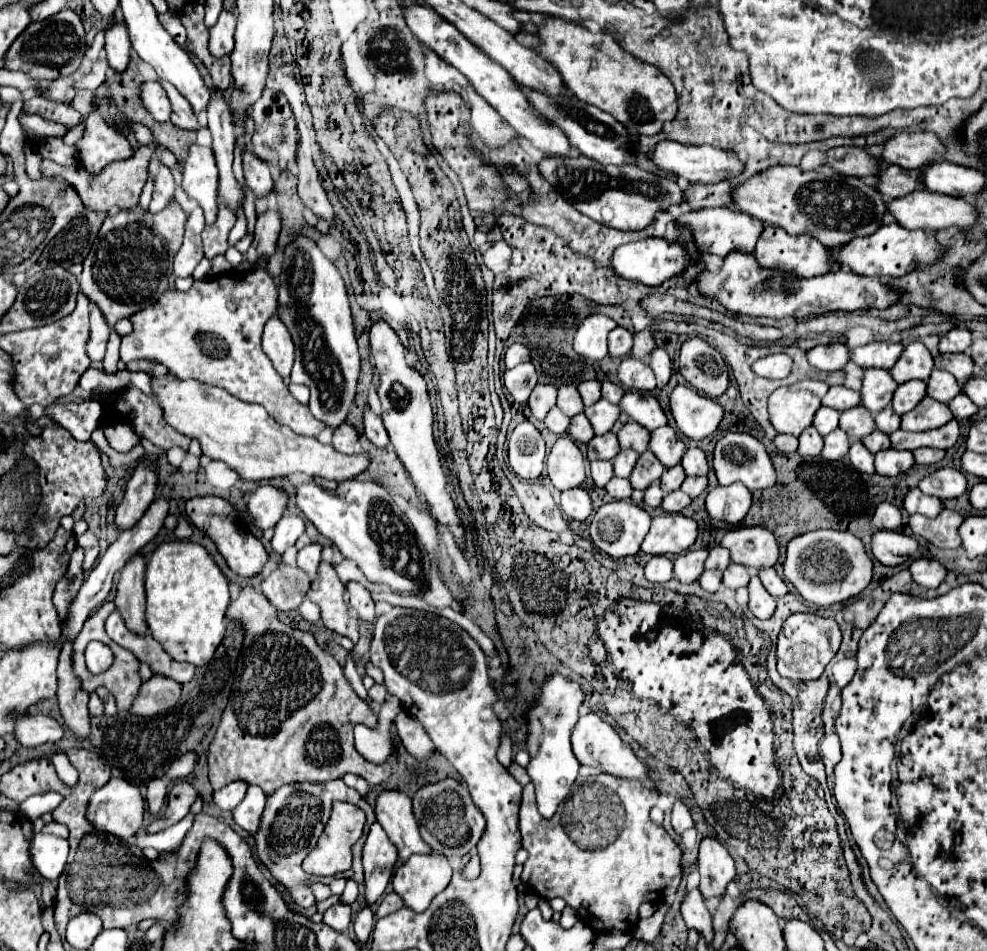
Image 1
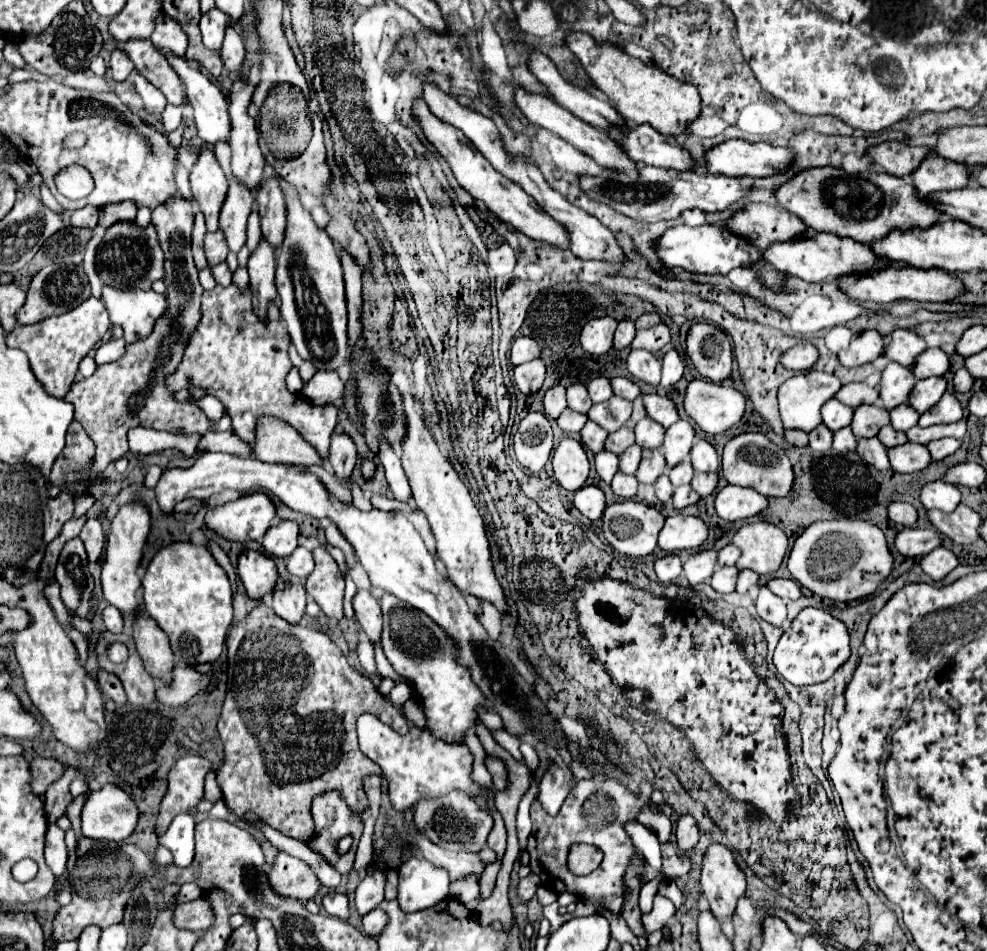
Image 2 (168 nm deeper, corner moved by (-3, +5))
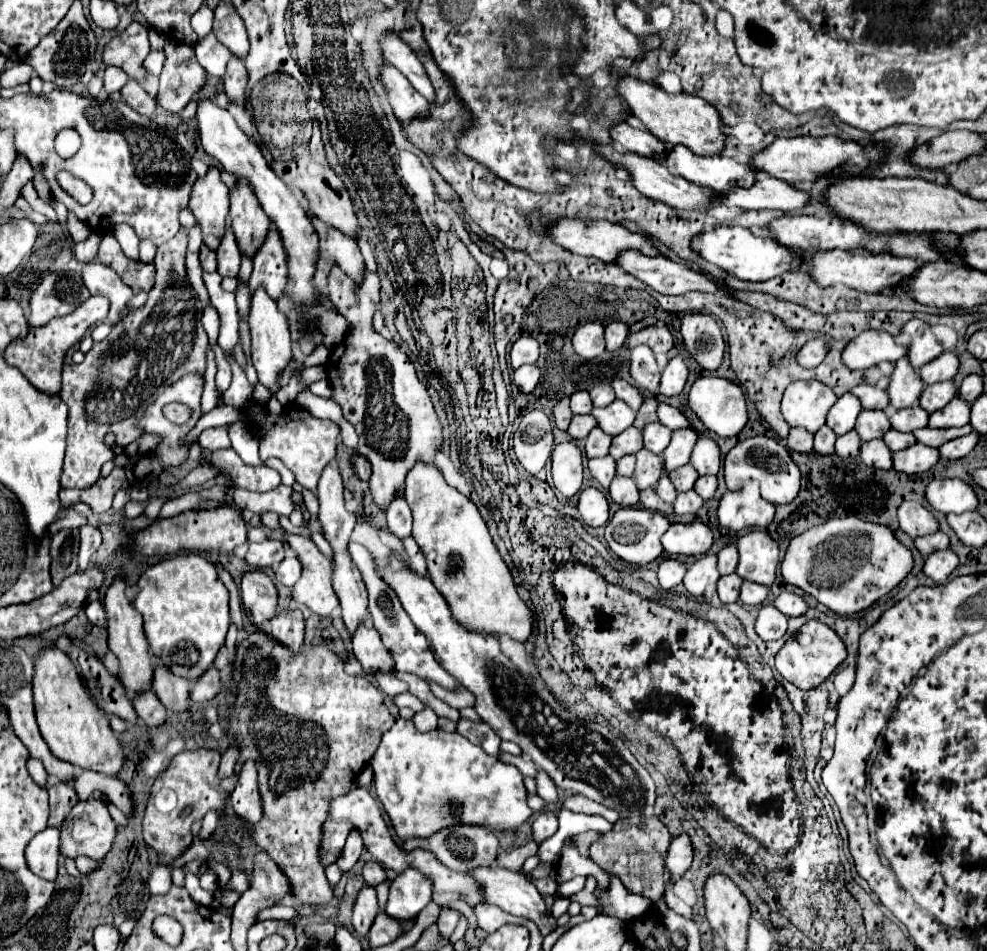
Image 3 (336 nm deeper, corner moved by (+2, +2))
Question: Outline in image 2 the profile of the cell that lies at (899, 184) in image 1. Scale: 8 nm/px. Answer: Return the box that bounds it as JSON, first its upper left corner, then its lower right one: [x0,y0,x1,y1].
[912,156,970,196]

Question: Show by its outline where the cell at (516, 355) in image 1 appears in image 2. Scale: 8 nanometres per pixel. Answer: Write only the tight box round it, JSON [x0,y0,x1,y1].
[512,338,540,364]

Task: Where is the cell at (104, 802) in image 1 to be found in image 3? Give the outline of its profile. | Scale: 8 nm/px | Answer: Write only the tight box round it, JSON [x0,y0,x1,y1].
[59,799,117,861]

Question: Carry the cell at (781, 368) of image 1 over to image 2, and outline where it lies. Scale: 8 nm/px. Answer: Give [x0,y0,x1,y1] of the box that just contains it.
[780,342,818,372]

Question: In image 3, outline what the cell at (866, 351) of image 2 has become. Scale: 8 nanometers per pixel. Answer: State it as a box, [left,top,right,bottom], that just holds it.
[843,331,907,369]

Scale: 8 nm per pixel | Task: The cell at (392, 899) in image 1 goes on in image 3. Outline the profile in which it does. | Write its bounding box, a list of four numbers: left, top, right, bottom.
[363,861,387,887]

